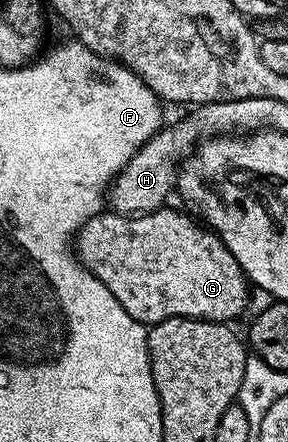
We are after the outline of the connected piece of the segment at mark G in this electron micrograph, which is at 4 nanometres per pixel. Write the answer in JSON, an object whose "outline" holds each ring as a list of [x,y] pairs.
{"outline":[[[167,209],[134,215],[102,212],[91,216],[75,235],[78,262],[107,284],[111,296],[123,304],[136,322],[156,324],[168,318],[202,318],[204,322],[232,323],[232,318],[239,317],[251,302],[251,283],[243,268],[239,268],[218,234],[198,224],[188,213]]]}

